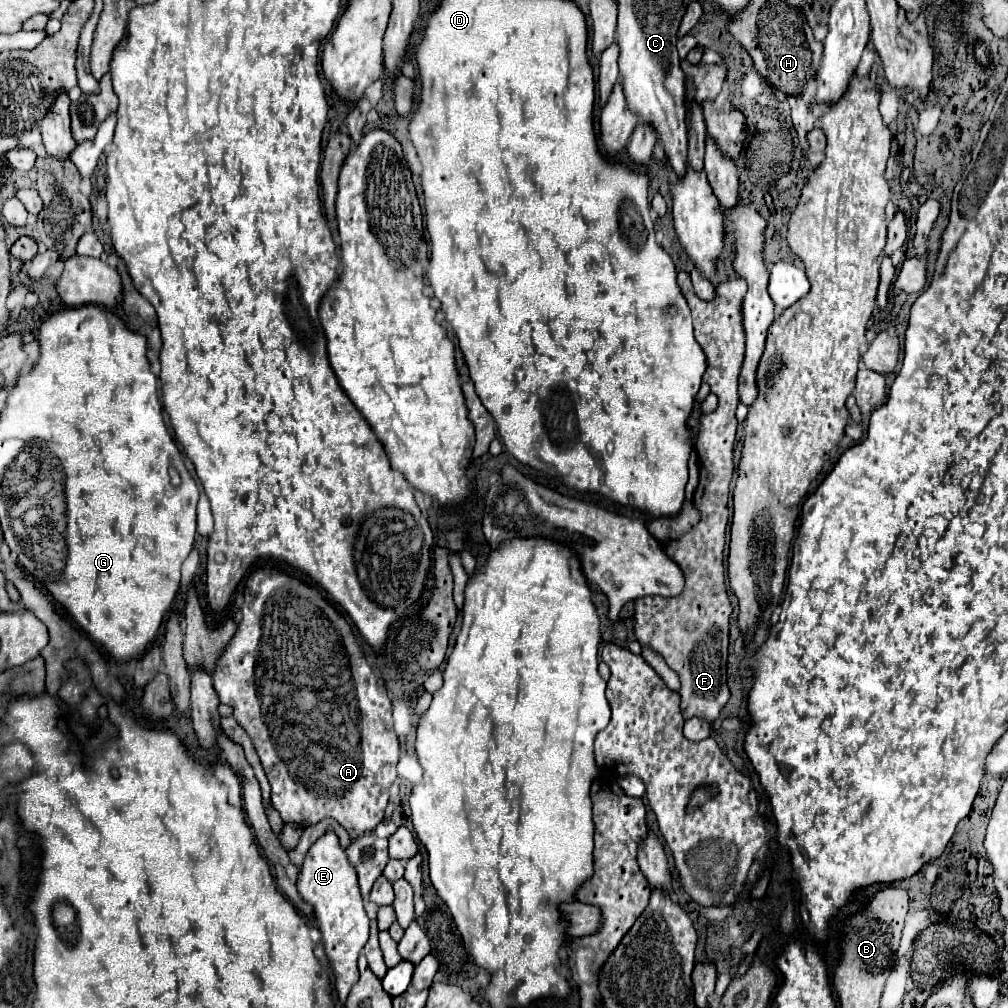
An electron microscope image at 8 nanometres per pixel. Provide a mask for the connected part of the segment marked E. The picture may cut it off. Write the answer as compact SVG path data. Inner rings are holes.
M327 832L321 840L317 840L309 848L299 872L297 890L301 898L313 908L315 926L321 932L327 960L335 974L335 988L339 1000L344 1004L351 988L359 980L357 956L369 940L369 918L363 908L363 898L357 884L357 872L353 872L353 866L349 864L345 850L339 846L335 832Z

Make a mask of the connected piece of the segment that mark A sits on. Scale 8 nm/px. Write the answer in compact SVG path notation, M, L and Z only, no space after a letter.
M261 568L259 572L255 572L257 580L257 588L249 588L247 594L251 594L249 606L243 606L243 622L239 624L233 640L229 642L229 646L225 648L225 652L219 658L217 670L213 672L213 686L219 694L221 704L227 704L233 708L233 716L237 720L237 724L249 734L257 756L267 772L269 784L271 784L271 800L273 806L279 810L283 822L289 824L299 824L299 826L311 826L321 822L323 818L333 818L339 824L343 824L343 828L349 832L349 836L353 840L357 840L359 836L371 832L385 816L385 806L389 802L389 786L395 782L397 778L397 758L399 758L399 740L397 734L393 730L393 718L391 718L391 700L387 696L385 690L381 690L377 686L377 678L371 670L371 666L367 664L357 638L349 626L349 622L345 620L345 616L341 616L341 612L337 608L333 608L317 588L311 588L309 584L291 578L285 572L279 572L275 568Z

